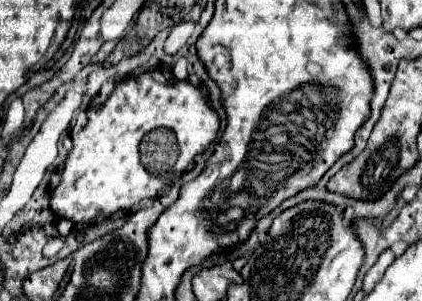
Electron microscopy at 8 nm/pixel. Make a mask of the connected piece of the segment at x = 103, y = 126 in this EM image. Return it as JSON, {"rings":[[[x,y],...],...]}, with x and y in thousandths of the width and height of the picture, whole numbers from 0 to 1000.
{"rings":[[[358,233],[277,272],[249,339],[206,365],[206,412],[173,452],[178,492],[164,505],[140,611],[121,631],[126,704],[178,744],[225,744],[277,698],[315,698],[348,651],[382,651],[410,598],[448,565],[457,525],[509,465],[519,405],[519,379],[500,359],[491,319],[448,266],[410,259],[400,272],[382,233]]]}

